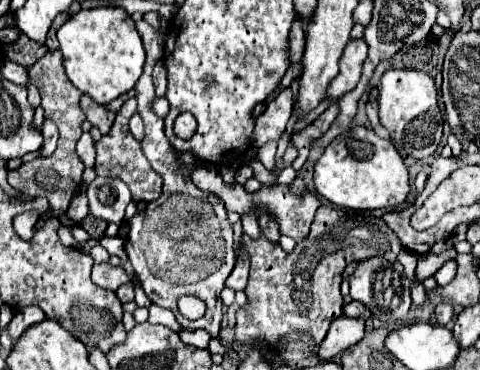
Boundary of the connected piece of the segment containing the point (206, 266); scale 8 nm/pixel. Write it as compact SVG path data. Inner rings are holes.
M145 19L137 21L137 31L143 39L147 61L143 67L143 75L137 81L137 101L139 101L139 115L145 123L145 139L141 141L143 153L149 159L151 167L163 177L163 193L157 201L147 203L145 213L135 213L129 223L125 253L135 269L135 275L151 299L151 303L171 309L175 319L183 329L195 331L205 329L211 337L219 335L221 323L221 291L225 287L227 277L235 267L235 243L233 243L233 229L227 221L225 205L217 195L199 191L189 175L193 167L199 163L191 153L179 153L171 147L163 133L163 119L151 111L151 101L155 99L155 89L151 81L151 73L157 61L163 59L163 35L153 29ZM181 295L195 295L207 303L207 313L197 319L185 319L177 309L177 299Z

